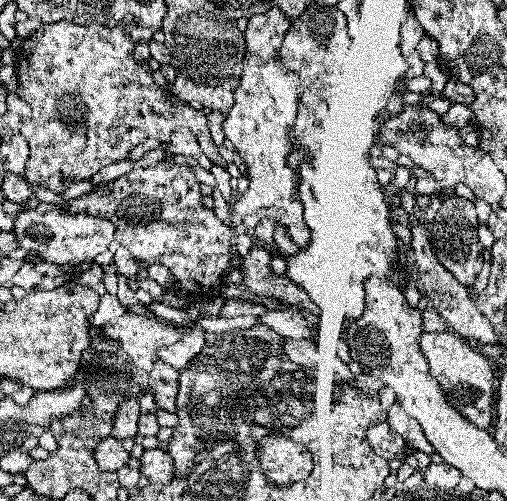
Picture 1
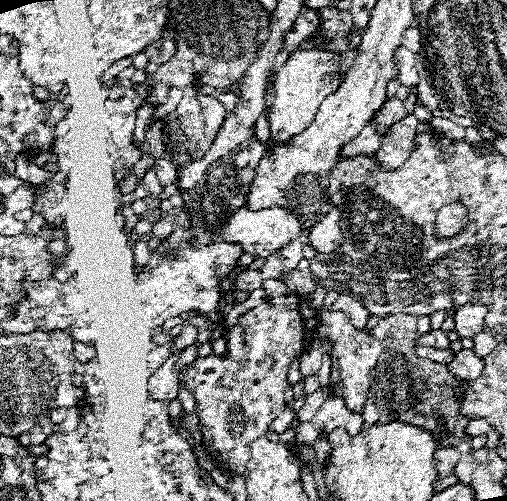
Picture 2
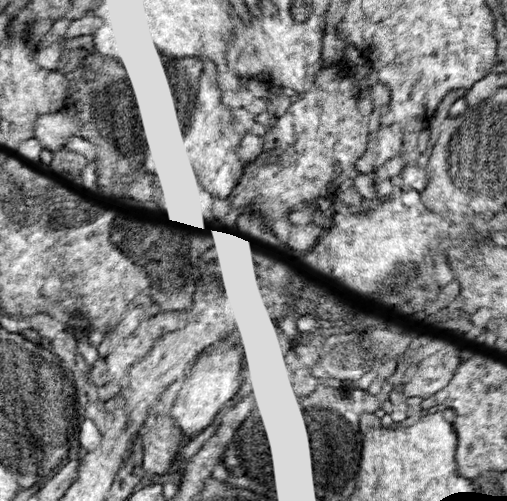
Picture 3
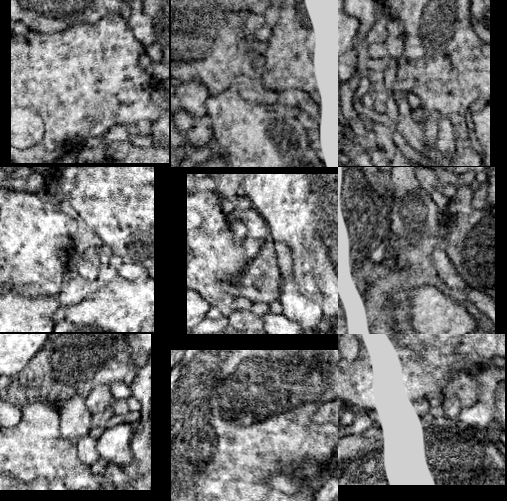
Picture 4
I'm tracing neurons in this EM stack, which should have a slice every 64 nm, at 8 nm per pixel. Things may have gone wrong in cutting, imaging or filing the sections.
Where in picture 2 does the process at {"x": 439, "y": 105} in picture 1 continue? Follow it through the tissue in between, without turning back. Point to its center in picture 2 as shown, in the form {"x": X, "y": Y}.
{"x": 21, "y": 199}

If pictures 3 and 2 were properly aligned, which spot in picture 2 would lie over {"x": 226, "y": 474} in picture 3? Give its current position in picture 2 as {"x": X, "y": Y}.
{"x": 264, "y": 3}

